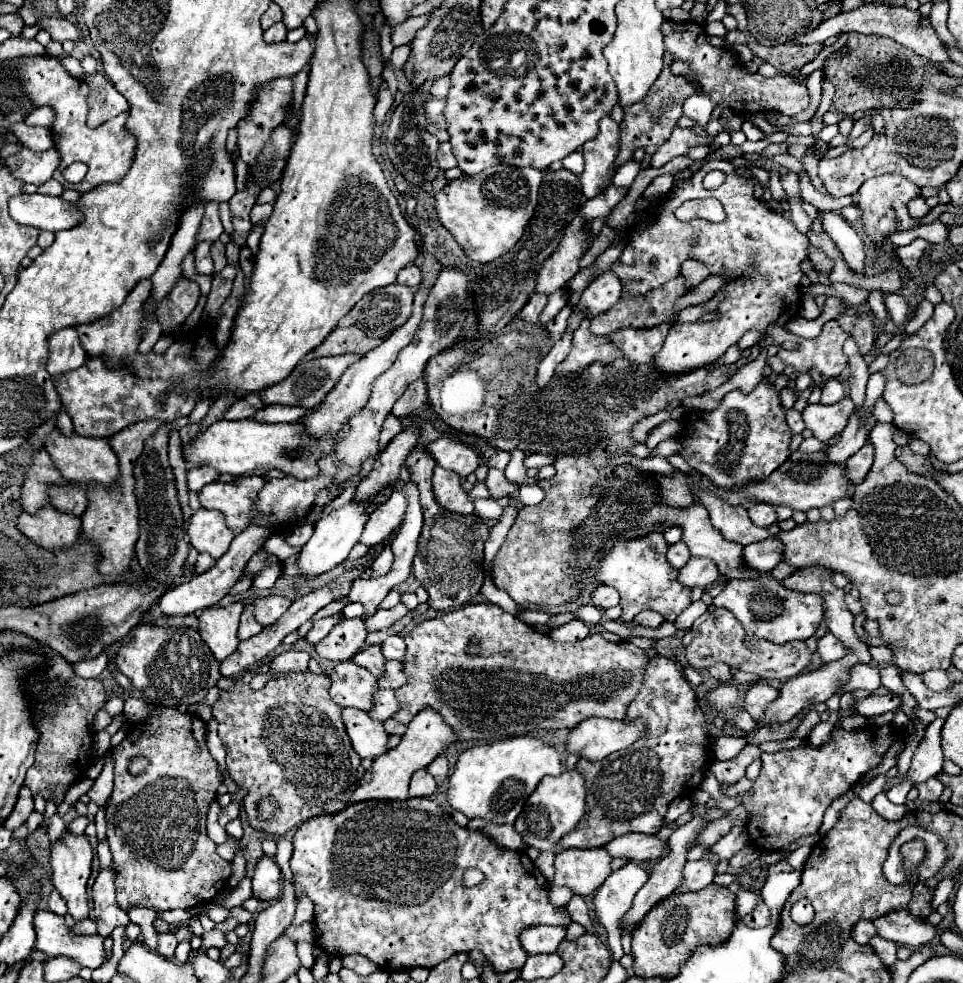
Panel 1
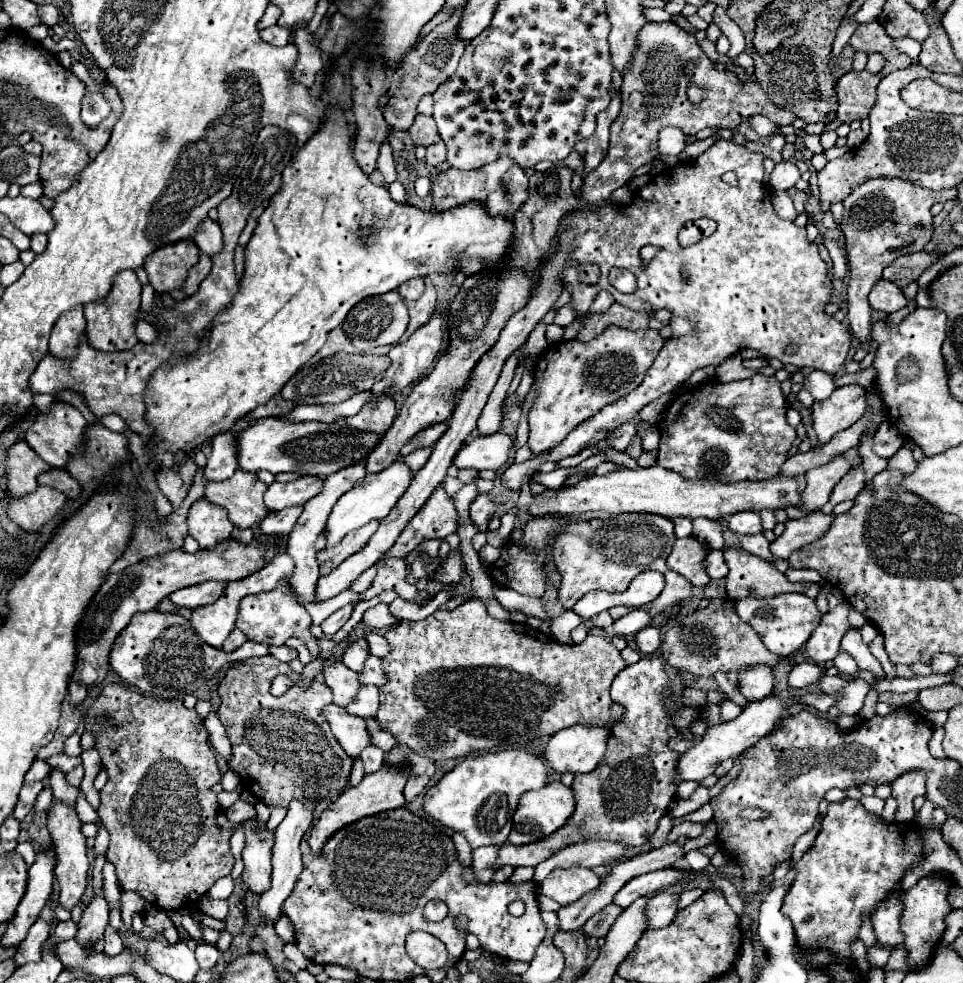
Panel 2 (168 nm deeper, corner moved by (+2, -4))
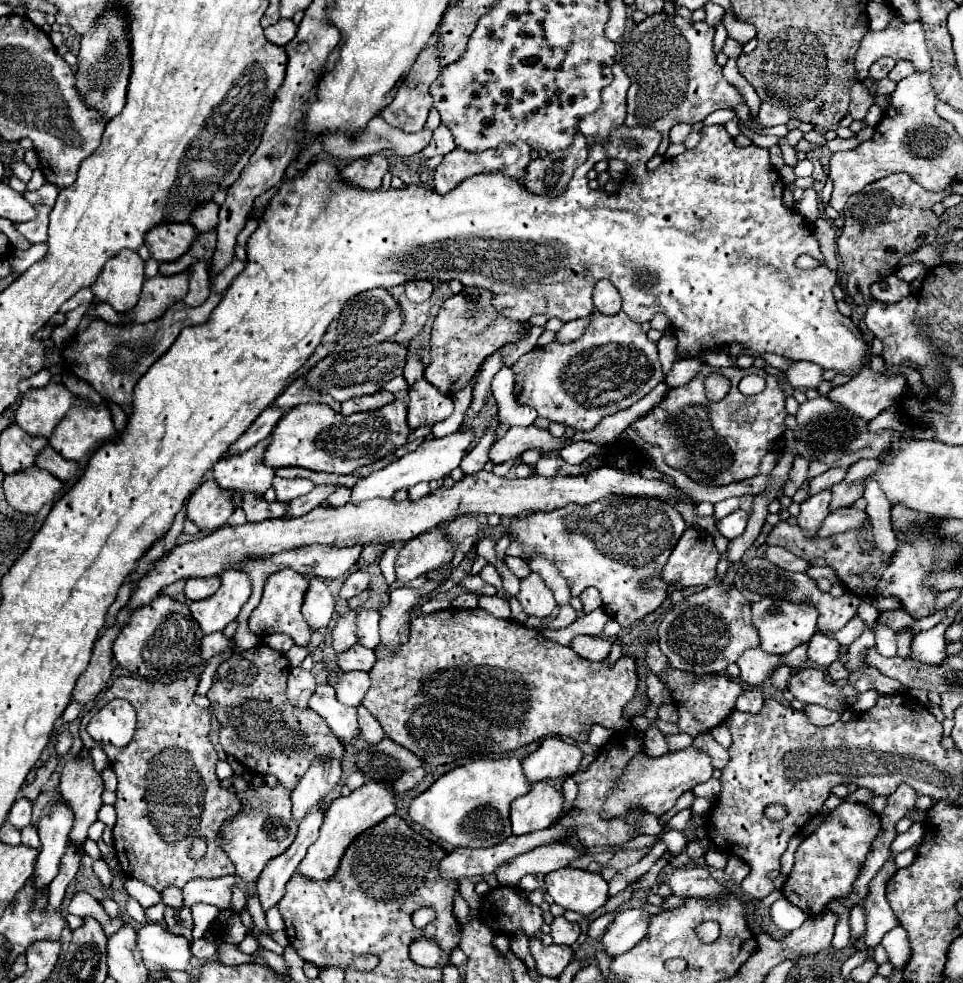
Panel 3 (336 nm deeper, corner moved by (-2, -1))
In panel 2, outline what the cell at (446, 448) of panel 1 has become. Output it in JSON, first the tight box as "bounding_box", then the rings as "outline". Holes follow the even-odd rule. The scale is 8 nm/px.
{"bounding_box":[456,432,512,470],"outline":[[[496,432],[492,436],[478,436],[470,444],[462,446],[456,454],[456,468],[474,468],[474,470],[500,470],[510,460],[512,438],[508,434]]]}

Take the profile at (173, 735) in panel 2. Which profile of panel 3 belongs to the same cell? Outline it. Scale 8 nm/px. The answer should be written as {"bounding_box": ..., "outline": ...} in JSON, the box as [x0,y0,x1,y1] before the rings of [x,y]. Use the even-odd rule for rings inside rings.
{"bounding_box":[80,675,240,891],"outline":[[[124,675],[118,677],[94,703],[94,707],[82,717],[80,721],[80,737],[84,741],[84,747],[102,747],[100,743],[92,741],[92,737],[86,733],[86,723],[92,719],[98,709],[102,709],[104,703],[122,697],[132,703],[132,707],[138,713],[138,725],[136,725],[136,737],[126,747],[102,747],[108,755],[108,761],[118,777],[118,789],[116,789],[116,815],[118,821],[114,825],[114,851],[116,859],[124,867],[124,873],[128,877],[136,877],[138,881],[154,887],[156,891],[164,891],[166,887],[184,887],[192,879],[214,879],[214,877],[224,877],[224,875],[236,875],[236,869],[232,867],[230,857],[224,853],[222,845],[216,841],[220,827],[224,821],[236,817],[240,813],[240,801],[236,795],[228,789],[222,789],[218,785],[216,777],[216,763],[218,755],[208,741],[208,731],[210,731],[210,711],[202,709],[194,703],[194,691],[198,687],[198,677],[188,677],[188,679],[178,679],[168,685],[154,683]],[[196,837],[206,839],[208,851],[202,859],[190,857],[190,841]]]}

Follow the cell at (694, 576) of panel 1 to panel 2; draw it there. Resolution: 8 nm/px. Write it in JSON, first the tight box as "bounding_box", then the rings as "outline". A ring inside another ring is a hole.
{"bounding_box":[704,550,728,578],"outline":[[[710,550],[706,560],[704,560],[704,568],[708,572],[710,578],[724,578],[728,574],[728,566],[724,560],[724,550]]]}

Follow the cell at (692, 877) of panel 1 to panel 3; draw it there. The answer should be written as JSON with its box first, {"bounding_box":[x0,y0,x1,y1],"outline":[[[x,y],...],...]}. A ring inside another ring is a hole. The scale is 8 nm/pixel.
{"bounding_box":[602,907,650,957],"outline":[[[640,907],[616,913],[612,925],[606,929],[602,937],[606,955],[616,957],[630,951],[642,937],[648,935],[648,927],[650,927],[650,915]]]}

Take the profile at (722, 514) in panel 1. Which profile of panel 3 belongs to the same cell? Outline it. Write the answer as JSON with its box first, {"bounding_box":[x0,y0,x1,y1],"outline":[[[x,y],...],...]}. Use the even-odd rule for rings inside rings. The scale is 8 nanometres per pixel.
{"bounding_box":[764,545,810,573],"outline":[[[768,545],[768,549],[766,549],[764,557],[766,557],[770,563],[774,563],[774,565],[778,565],[780,569],[786,569],[786,571],[804,573],[804,571],[810,567],[810,565],[808,565],[808,561],[794,557],[794,555],[792,555],[790,551],[786,551],[784,547],[774,547],[774,545]]]}

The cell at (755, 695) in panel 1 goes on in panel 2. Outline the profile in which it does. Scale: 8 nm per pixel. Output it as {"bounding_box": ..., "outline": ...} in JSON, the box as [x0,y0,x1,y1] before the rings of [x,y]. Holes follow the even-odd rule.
{"bounding_box":[738,666,774,702],"outline":[[[752,666],[748,670],[742,670],[738,674],[738,680],[740,680],[740,692],[746,696],[748,702],[766,698],[772,692],[774,684],[772,668],[766,666]]]}

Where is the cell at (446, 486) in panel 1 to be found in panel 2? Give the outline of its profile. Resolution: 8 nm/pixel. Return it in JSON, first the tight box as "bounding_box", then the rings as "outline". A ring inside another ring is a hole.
{"bounding_box":[386,486,458,558],"outline":[[[438,486],[428,498],[428,502],[408,522],[404,532],[398,536],[396,544],[386,552],[386,556],[406,558],[424,540],[444,540],[446,536],[456,532],[456,522],[458,522],[458,514],[454,502],[444,492],[444,488]]]}

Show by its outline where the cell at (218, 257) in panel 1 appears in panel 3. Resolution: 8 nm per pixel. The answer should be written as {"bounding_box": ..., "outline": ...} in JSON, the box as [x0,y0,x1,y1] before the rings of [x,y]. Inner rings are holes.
{"bounding_box":[192,201,218,233],"outline":[[[210,201],[208,205],[200,205],[200,209],[196,209],[196,213],[192,213],[192,221],[194,229],[198,233],[206,233],[218,227],[218,205],[214,201]]]}

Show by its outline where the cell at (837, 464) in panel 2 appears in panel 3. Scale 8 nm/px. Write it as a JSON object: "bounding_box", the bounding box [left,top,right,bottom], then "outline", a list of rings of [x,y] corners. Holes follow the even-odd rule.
{"bounding_box":[798,489,830,535],"outline":[[[824,489],[816,495],[810,495],[808,499],[804,499],[800,503],[800,515],[798,515],[798,525],[810,535],[816,535],[816,529],[820,527],[820,521],[824,521],[824,517],[830,513],[828,511],[828,503],[830,503],[830,489]]]}

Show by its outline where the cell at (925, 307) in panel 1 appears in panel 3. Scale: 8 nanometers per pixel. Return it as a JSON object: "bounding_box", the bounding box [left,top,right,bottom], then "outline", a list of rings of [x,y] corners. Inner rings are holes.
{"bounding_box":[896,265,926,283],"outline":[[[908,265],[908,267],[904,267],[904,269],[898,269],[896,275],[898,275],[900,279],[904,279],[906,283],[912,283],[912,281],[918,279],[924,271],[926,271],[926,269],[920,269],[920,265]]]}

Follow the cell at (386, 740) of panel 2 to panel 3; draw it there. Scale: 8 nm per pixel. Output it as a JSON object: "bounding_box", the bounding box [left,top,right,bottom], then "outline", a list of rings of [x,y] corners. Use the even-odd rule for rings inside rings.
{"bounding_box":[358,705,386,745],"outline":[[[362,705],[358,707],[358,723],[360,723],[360,733],[368,745],[378,745],[386,737],[380,723]]]}

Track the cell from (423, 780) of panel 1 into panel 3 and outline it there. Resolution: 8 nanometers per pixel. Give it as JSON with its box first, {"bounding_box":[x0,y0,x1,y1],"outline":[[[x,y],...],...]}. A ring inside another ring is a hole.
{"bounding_box":[394,767,426,793],"outline":[[[418,767],[418,769],[412,769],[412,771],[408,771],[408,773],[404,773],[396,783],[394,783],[394,791],[398,791],[398,793],[404,793],[404,791],[410,791],[410,789],[414,789],[422,779],[426,777],[426,771],[422,769],[422,767]]]}

